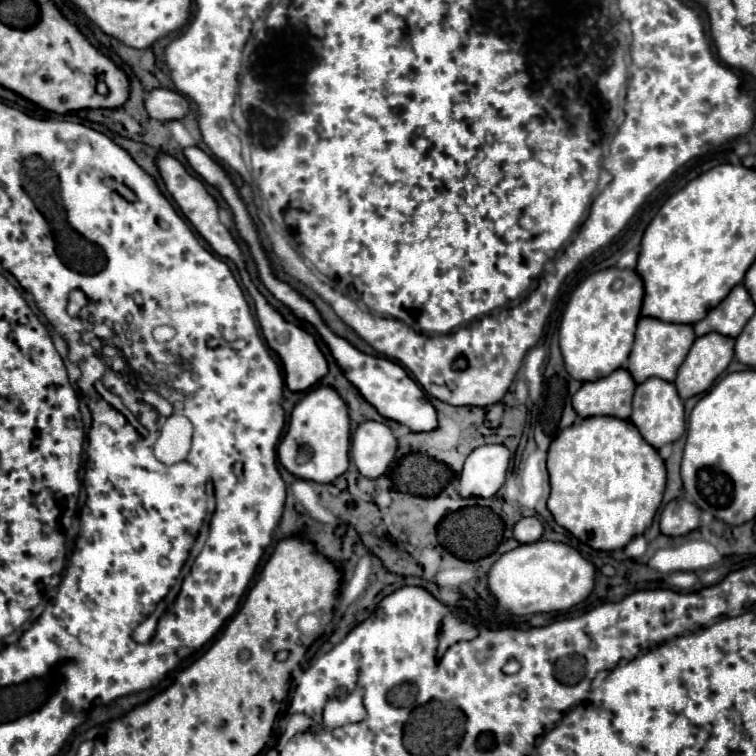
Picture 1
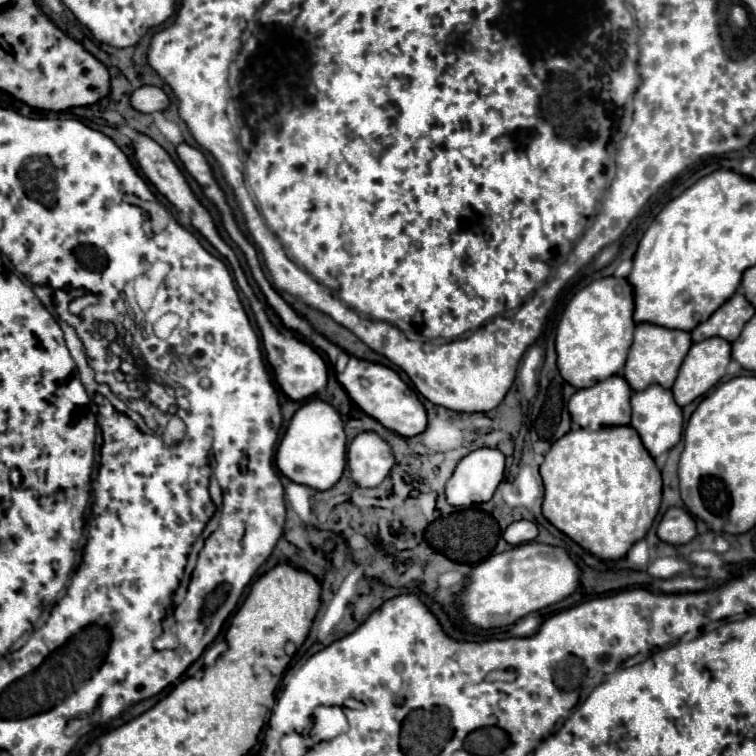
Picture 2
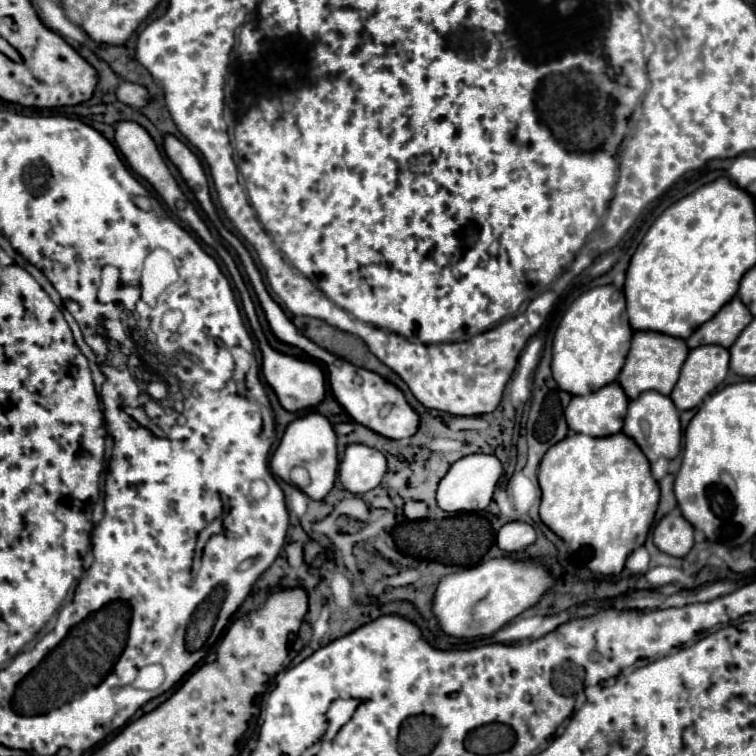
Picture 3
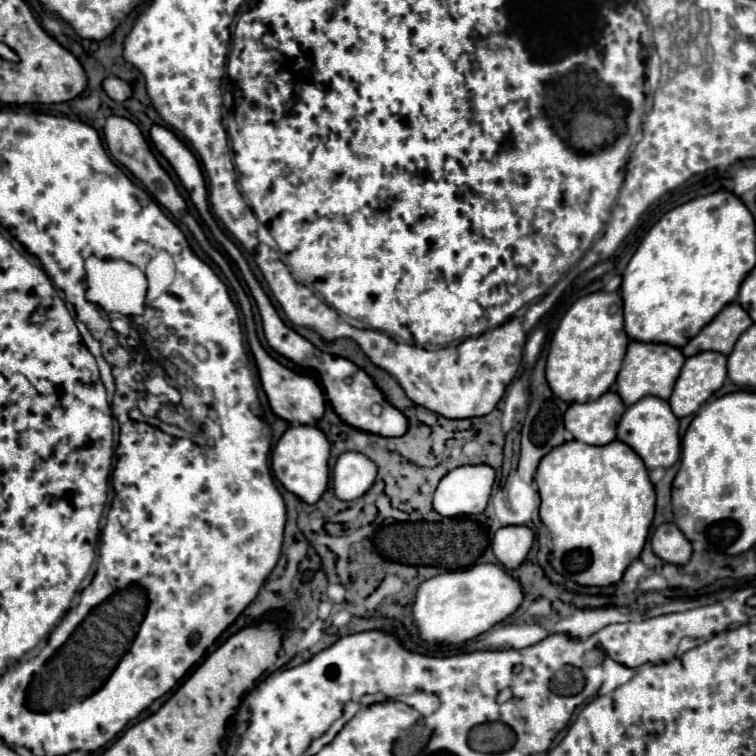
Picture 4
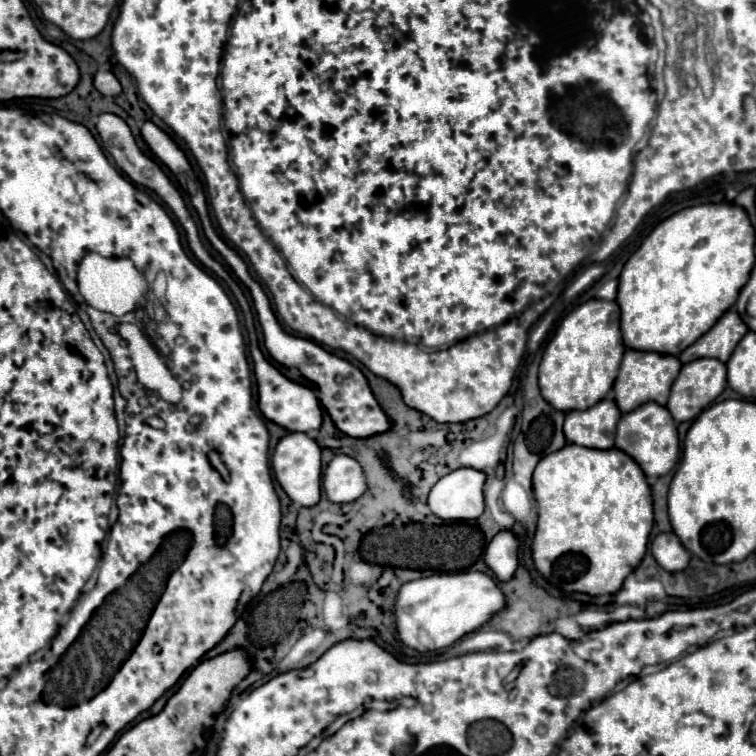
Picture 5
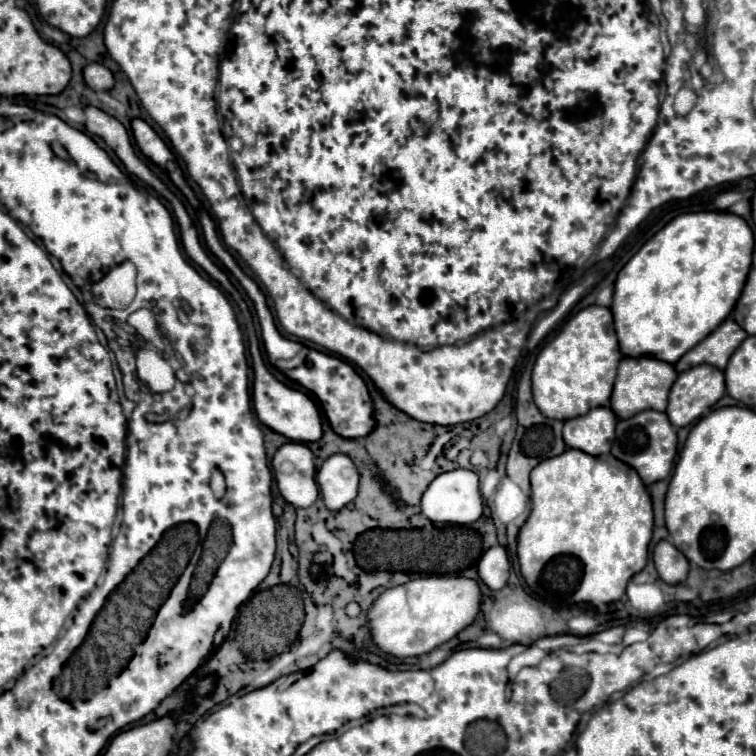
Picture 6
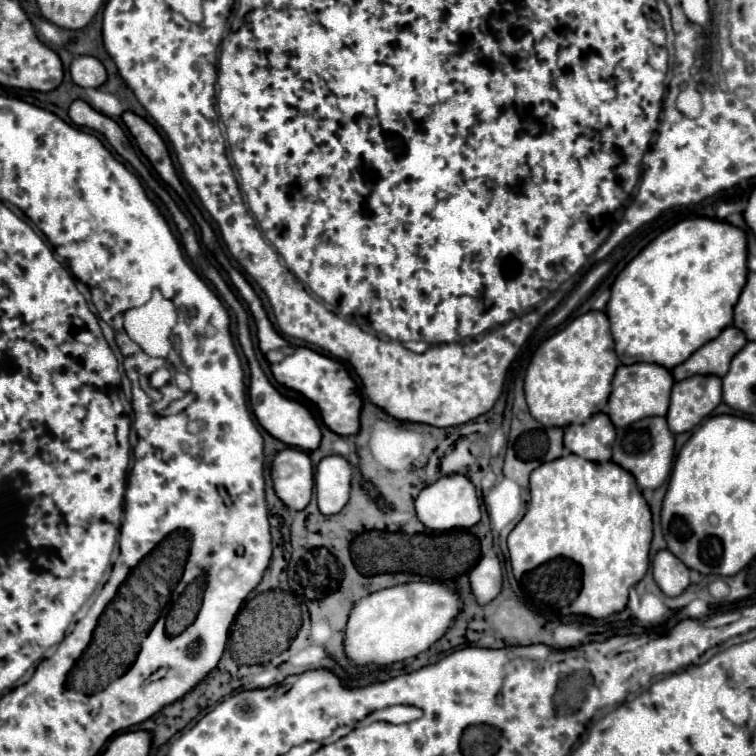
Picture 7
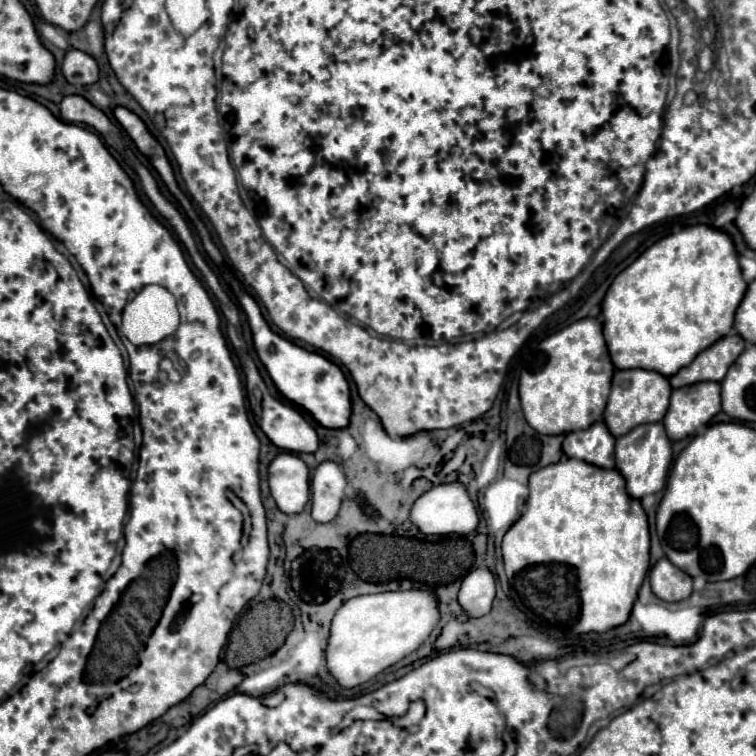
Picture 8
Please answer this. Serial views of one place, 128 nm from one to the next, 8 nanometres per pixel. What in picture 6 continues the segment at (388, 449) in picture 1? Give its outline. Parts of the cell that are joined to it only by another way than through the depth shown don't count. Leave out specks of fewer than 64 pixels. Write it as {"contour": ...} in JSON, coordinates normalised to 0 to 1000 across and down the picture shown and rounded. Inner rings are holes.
{"contour":[[[442,601],[431,606],[418,627],[418,635],[426,661],[439,677],[455,672],[474,653],[474,622],[458,601]]]}

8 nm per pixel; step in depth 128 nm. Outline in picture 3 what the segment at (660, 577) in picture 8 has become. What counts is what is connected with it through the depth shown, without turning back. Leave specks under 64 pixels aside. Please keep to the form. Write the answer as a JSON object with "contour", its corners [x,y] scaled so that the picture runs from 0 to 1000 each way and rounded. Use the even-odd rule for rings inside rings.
{"contour":[[[878,683],[865,698],[865,720],[873,730],[905,738],[918,720],[918,698],[902,683]]]}

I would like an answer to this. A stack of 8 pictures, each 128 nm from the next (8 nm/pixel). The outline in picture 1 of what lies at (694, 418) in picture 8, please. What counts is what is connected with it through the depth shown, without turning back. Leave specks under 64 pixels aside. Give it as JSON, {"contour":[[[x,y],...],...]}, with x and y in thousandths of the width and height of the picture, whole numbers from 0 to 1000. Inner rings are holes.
{"contour":[[[934,442],[918,450],[907,476],[902,479],[892,511],[902,529],[937,519],[947,500],[971,474],[971,447],[955,442]]]}

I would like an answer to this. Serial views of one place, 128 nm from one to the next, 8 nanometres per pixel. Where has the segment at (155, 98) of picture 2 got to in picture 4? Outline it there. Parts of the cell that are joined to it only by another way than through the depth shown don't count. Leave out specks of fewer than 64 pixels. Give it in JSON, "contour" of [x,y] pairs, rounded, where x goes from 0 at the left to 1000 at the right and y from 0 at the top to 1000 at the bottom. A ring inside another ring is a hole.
{"contour":[[[143,101],[143,103],[135,108],[135,116],[138,116],[138,122],[140,122],[148,132],[153,132],[153,135],[164,135],[164,132],[169,132],[169,130],[175,127],[175,114],[172,114],[169,108],[153,103],[153,101]]]}

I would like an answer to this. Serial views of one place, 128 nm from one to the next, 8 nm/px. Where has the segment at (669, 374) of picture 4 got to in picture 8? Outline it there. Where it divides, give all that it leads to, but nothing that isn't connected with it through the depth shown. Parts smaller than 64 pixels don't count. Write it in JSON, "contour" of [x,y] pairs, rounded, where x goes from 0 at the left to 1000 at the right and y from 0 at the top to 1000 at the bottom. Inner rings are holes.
{"contour":[[[815,489],[810,500],[810,519],[804,524],[804,537],[799,545],[799,558],[804,561],[804,569],[810,577],[825,577],[825,571],[833,571],[836,566],[847,561],[873,558],[878,553],[878,545],[886,534],[886,505],[870,492],[862,489]]]}

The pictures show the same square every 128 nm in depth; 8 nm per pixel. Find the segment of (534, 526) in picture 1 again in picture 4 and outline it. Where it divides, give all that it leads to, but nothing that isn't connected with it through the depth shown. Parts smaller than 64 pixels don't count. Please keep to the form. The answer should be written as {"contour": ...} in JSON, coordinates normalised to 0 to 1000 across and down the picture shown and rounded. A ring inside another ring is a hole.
{"contour":[[[667,696],[656,701],[651,712],[651,728],[669,754],[680,754],[696,738],[704,717],[706,706],[698,696]]]}

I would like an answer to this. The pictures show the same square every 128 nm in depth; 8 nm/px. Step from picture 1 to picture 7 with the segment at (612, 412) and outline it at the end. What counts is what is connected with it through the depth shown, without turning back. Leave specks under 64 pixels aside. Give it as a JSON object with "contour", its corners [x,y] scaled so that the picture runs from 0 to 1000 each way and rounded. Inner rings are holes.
{"contour":[[[788,548],[772,561],[746,566],[746,590],[775,608],[804,611],[810,606],[810,582],[815,569],[802,548]]]}

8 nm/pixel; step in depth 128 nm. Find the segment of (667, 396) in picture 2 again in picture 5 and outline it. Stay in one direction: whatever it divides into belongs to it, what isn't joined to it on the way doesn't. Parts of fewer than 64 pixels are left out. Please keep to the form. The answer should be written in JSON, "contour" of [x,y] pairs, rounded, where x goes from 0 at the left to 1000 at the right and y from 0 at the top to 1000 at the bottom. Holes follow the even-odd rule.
{"contour":[[[868,532],[849,534],[839,545],[823,548],[812,593],[836,603],[836,608],[841,608],[847,614],[847,619],[852,622],[854,630],[878,630],[894,616],[897,601],[899,601],[899,582],[897,582],[897,571],[894,571],[894,558],[889,556],[886,545],[878,537],[873,537]]]}

